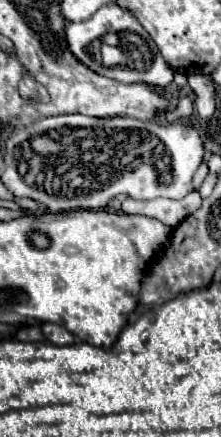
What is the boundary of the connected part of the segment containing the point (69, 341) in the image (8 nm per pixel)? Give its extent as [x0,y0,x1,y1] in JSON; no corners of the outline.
[43,323,75,345]

